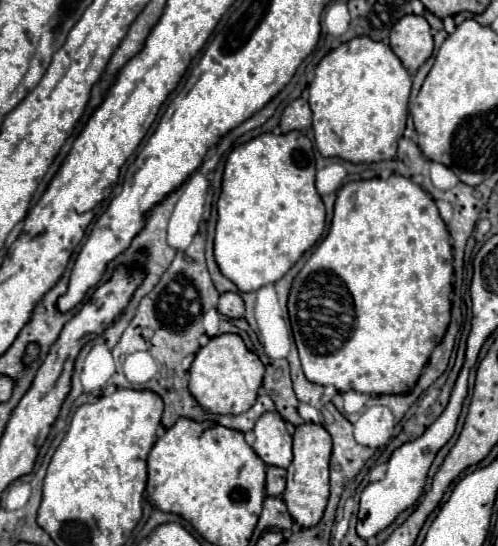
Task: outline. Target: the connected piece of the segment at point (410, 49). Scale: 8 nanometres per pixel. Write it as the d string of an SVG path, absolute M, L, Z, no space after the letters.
M403 16L389 36L389 46L403 66L413 74L433 52L433 36L423 16Z

